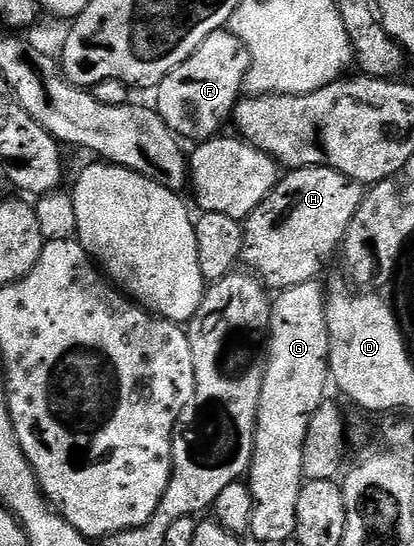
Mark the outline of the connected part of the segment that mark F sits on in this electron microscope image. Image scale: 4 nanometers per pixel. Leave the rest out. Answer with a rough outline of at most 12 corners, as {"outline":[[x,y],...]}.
{"outline":[[234,32],[157,85],[156,112],[178,137],[222,131],[242,99],[249,52]]}

